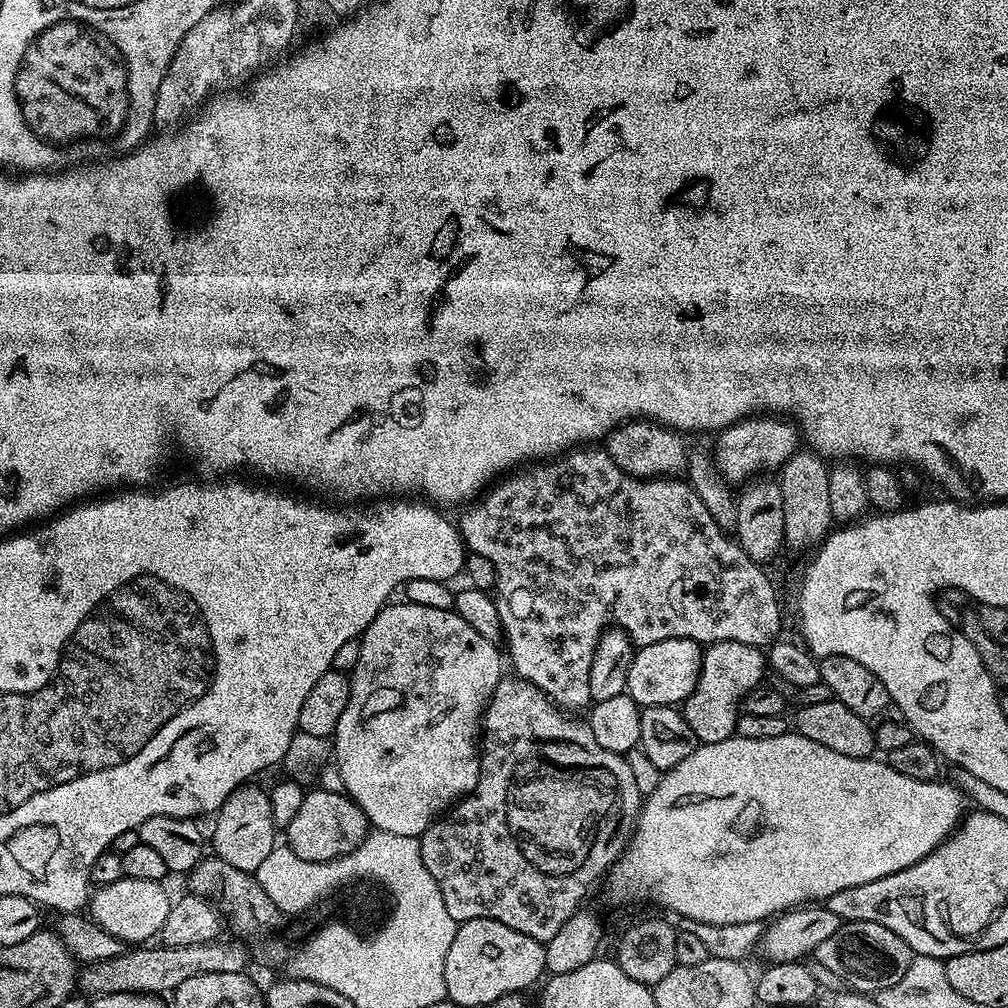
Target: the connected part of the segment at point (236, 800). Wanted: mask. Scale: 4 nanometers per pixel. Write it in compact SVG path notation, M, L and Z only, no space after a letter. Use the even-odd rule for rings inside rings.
M252 782L242 785L226 798L226 802L222 802L220 811L214 816L216 825L212 828L212 836L210 832L211 851L230 866L249 873L255 873L256 868L262 866L264 859L278 847L278 829L274 814L270 814L268 792L254 785Z

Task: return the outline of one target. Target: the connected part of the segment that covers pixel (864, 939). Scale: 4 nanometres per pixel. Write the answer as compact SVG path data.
M849 920L841 923L840 928L818 950L814 953L814 960L817 960L828 972L841 976L851 991L861 994L875 994L883 988L894 986L902 974L910 966L914 953L912 947L894 930L886 930L886 926L878 926L878 922L854 922Z

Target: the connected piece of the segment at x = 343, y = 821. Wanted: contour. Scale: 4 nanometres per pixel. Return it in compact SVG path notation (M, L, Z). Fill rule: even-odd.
M322 787L305 791L298 815L286 829L286 846L306 862L330 862L350 854L366 839L370 825L366 814L343 791L328 792Z

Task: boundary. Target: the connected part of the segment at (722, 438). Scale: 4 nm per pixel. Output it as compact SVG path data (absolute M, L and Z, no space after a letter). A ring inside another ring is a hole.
M776 414L748 416L737 424L723 429L715 437L715 440L714 463L716 471L726 481L733 485L737 484L736 486L751 481L757 474L775 473L798 451L802 444L802 437L795 423L791 419L781 418Z

